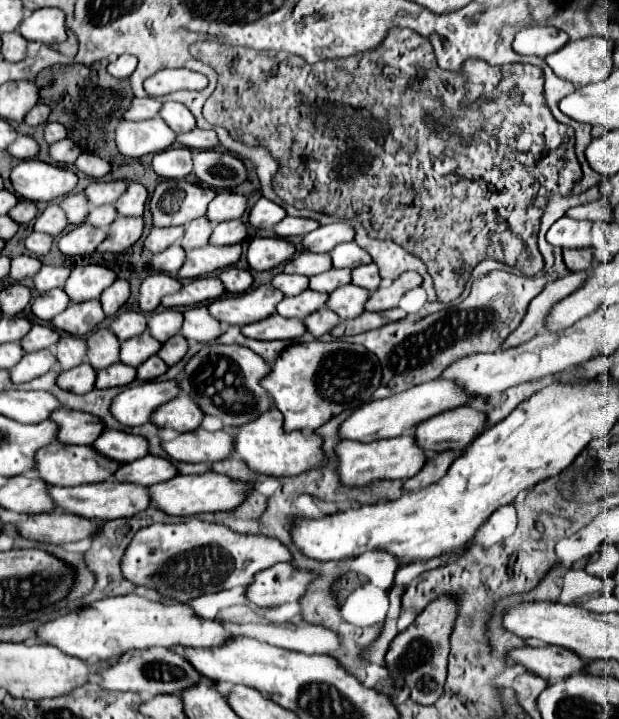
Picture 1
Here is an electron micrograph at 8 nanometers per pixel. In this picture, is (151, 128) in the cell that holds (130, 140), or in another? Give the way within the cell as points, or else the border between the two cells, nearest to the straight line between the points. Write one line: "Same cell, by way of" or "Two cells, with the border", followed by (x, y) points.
Same cell, by way of (137, 129)

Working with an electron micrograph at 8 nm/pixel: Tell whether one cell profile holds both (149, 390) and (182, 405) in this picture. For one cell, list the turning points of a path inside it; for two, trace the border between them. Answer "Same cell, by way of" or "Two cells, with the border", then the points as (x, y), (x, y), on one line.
Two cells, with the border (151, 421), (152, 415), (158, 407), (168, 403), (168, 401), (172, 401), (172, 399), (181, 395), (181, 392)

